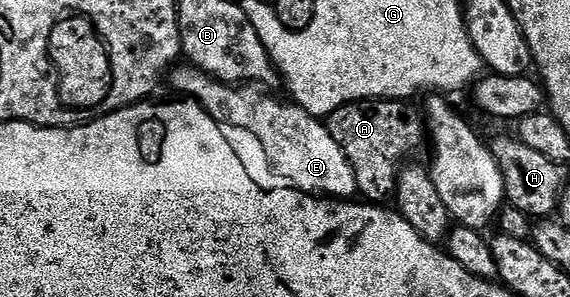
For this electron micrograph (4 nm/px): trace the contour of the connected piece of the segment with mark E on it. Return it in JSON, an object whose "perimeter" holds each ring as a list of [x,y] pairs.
{"perimeter":[[[178,66],[169,73],[168,81],[178,92],[183,92],[183,97],[189,98],[193,103],[200,105],[208,114],[227,121],[232,126],[240,126],[248,130],[259,140],[260,146],[264,148],[264,154],[268,154],[268,162],[276,174],[291,183],[299,192],[317,194],[322,198],[351,199],[358,192],[355,174],[352,171],[351,163],[344,156],[343,150],[337,145],[332,134],[326,129],[325,123],[319,117],[308,114],[299,104],[285,102],[281,104],[274,96],[265,96],[263,89],[258,86],[235,86],[233,84],[222,84],[214,80],[207,72],[201,72],[193,66]]]}

